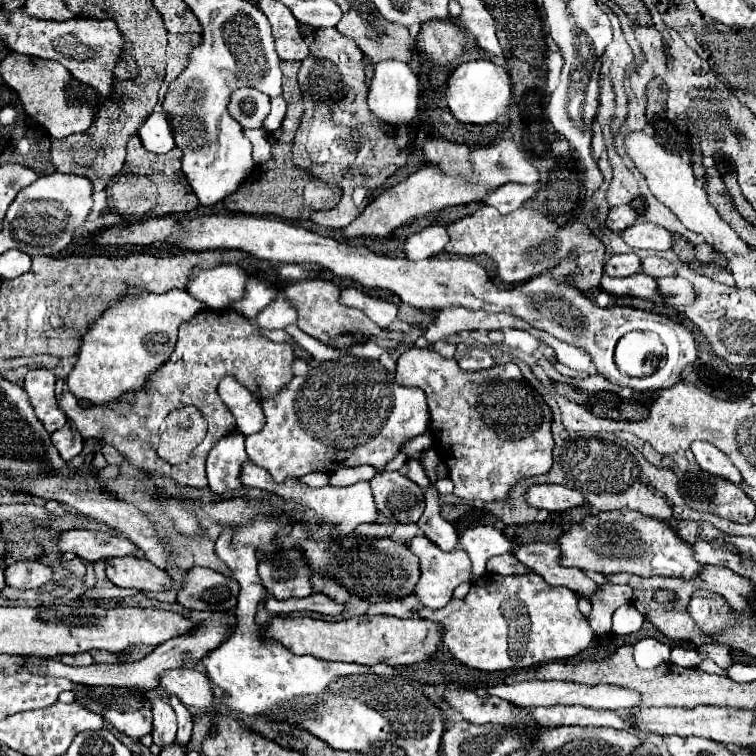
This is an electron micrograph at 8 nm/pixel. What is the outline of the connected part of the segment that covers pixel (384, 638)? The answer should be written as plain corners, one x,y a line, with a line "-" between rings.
355,616
341,622
325,622
313,618
273,618
265,628
267,638
279,640
293,654
309,654
329,662
355,662
373,666
385,662
389,666
411,666
429,660
443,644
443,626
431,620
403,620
395,616

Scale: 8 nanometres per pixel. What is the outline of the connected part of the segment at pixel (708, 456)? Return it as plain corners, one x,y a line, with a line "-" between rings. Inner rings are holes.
697,440
697,442
691,444
691,452
695,454
697,464
699,464
705,472
715,474
715,476
721,476
721,478
725,478
725,480
731,480
731,482
735,482
735,484
741,482
739,470
731,464
731,460
729,460
717,446
713,446
713,444
709,444
709,442

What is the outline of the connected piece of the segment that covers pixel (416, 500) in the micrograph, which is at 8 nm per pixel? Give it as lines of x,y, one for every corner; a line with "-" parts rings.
399,472
375,474
369,482
377,510
395,522
417,522
423,514
423,490

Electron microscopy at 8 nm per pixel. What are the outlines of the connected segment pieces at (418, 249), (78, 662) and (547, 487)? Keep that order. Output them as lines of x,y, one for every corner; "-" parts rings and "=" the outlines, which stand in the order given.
431,224
405,238
405,256
431,258
431,256
439,254
447,242
449,242
447,230
443,226
=
83,652
83,654
61,656
61,662
63,662
63,664
69,664
69,666
87,666
87,664
91,664
91,654
=
533,484
525,492
525,502
533,508
563,512
567,508
583,504
583,496
577,490
569,490
561,484

